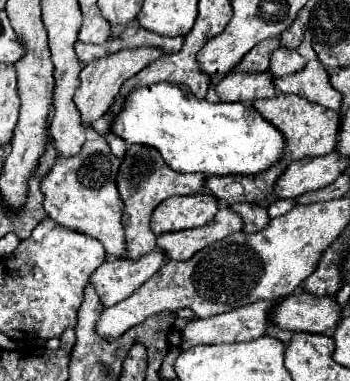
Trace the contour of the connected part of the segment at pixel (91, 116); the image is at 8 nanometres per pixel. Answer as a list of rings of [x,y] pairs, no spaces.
[[[141,47],[141,49],[123,49],[119,53],[113,53],[113,55],[107,55],[107,57],[101,57],[101,59],[95,59],[91,63],[87,63],[83,67],[83,71],[79,73],[79,87],[73,95],[73,103],[75,107],[79,109],[79,115],[81,115],[81,123],[85,127],[91,127],[97,119],[101,119],[113,105],[115,101],[115,95],[119,93],[121,89],[121,83],[125,83],[129,77],[133,77],[139,69],[143,69],[147,63],[159,59],[163,53],[155,47]]]

